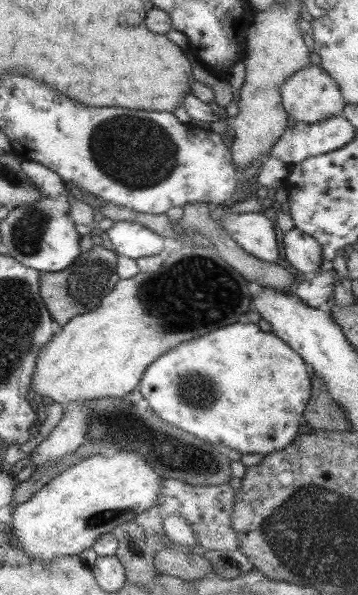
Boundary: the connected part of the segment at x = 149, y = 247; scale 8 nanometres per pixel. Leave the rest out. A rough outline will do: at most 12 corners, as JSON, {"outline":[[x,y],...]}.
{"outline":[[113,222],[104,236],[134,262],[166,250],[160,235],[136,222]]}

